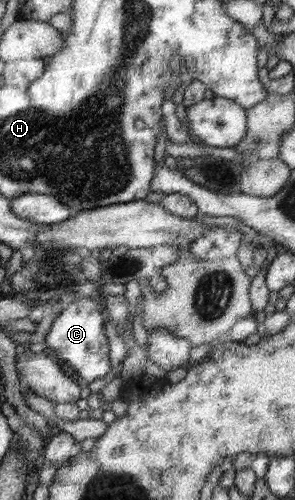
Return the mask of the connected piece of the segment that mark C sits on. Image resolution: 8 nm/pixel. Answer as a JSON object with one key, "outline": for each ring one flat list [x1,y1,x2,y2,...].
{"outline":[[79,298,62,310,54,320,45,338,47,347,73,367,79,377,87,382,111,376,110,360,107,358,109,339,105,335,105,299]]}

